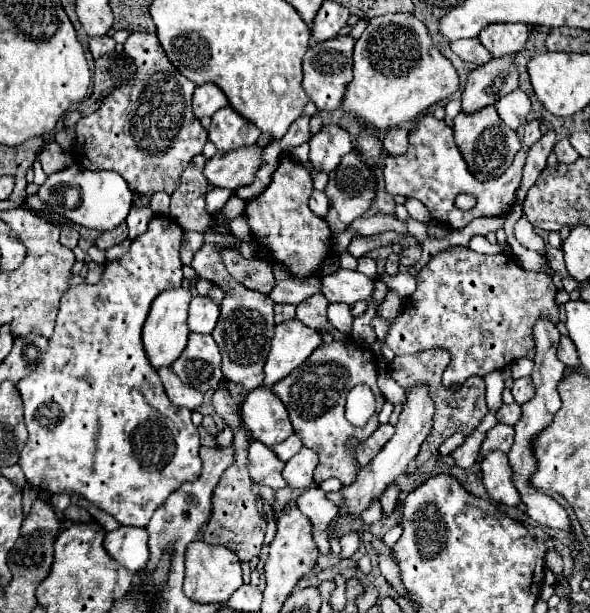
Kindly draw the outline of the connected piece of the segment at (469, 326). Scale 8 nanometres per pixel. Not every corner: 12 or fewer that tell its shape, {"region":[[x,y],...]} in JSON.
{"region":[[511,254],[433,256],[393,320],[397,356],[451,352],[443,386],[509,366],[559,320]]}

